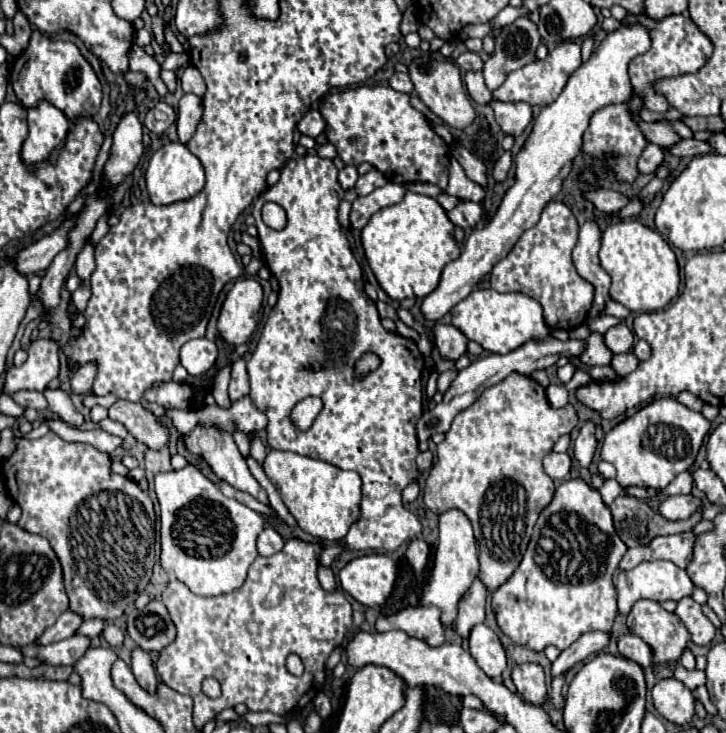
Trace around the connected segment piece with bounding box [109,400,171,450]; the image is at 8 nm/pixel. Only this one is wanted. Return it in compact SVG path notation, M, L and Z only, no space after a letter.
M117 400L109 408L109 418L121 422L137 442L145 444L151 450L161 450L169 444L169 428L155 418L153 412L141 406L141 402Z

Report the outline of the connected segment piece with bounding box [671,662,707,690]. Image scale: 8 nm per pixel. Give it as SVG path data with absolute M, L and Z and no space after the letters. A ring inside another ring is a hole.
M675 662L675 664L671 664L671 666L673 666L673 670L675 670L675 678L677 678L679 682L683 682L689 690L695 690L695 688L699 688L701 684L707 682L703 670L685 670L679 662Z

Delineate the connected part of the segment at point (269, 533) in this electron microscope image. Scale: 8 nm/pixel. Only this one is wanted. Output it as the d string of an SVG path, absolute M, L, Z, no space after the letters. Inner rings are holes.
M265 528L257 538L257 550L261 556L271 556L283 548L285 540L275 528Z

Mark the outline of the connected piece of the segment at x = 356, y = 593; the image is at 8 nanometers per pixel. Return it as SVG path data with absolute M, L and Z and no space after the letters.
M365 554L347 562L339 580L359 604L381 606L395 584L395 562L387 554Z

